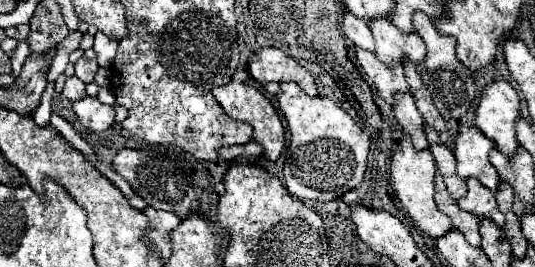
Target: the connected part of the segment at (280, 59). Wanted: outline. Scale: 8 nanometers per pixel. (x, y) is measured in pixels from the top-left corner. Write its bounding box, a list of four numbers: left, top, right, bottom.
[247,47,317,95]

